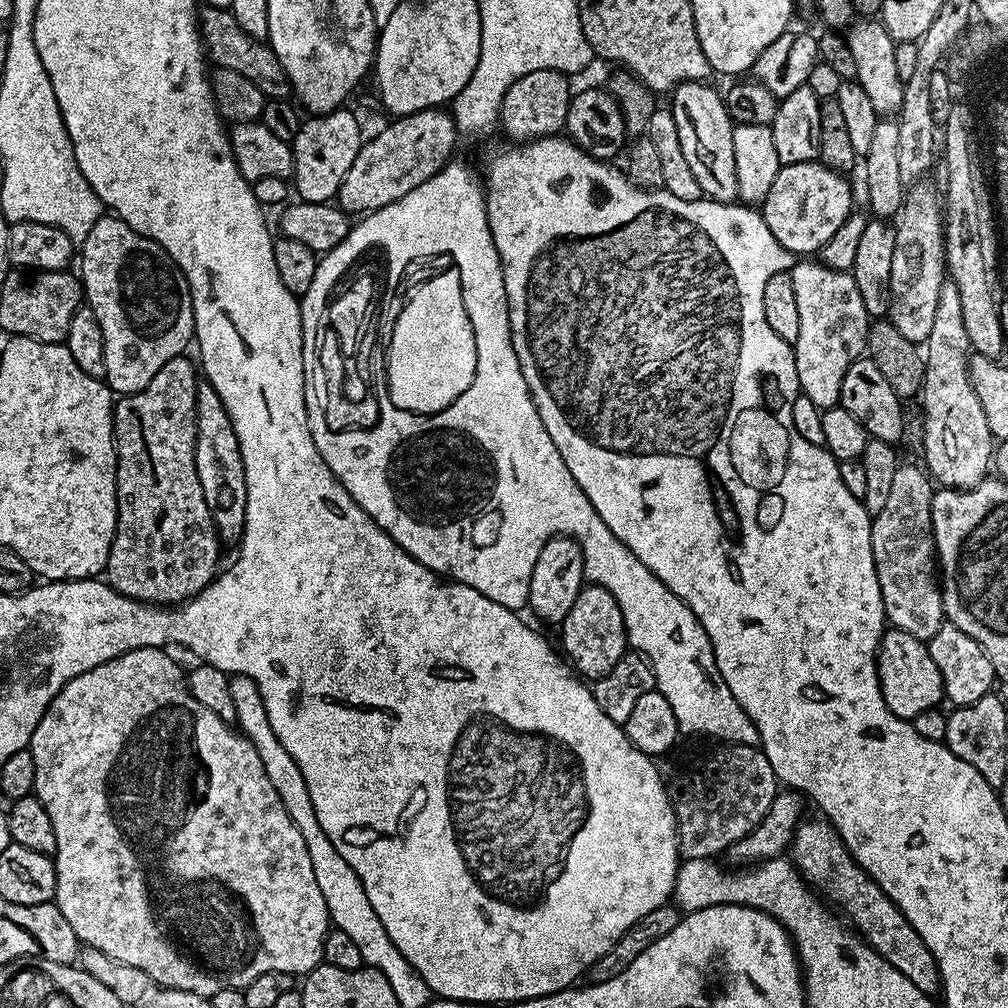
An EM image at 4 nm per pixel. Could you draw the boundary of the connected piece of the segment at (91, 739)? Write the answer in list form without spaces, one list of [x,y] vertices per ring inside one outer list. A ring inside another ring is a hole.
[[[164,648],[130,650],[110,662],[102,662],[102,666],[94,666],[94,670],[86,670],[86,674],[78,674],[78,678],[66,682],[62,691],[52,699],[46,714],[42,714],[42,722],[38,722],[38,726],[34,730],[30,745],[30,751],[34,758],[34,794],[42,802],[42,806],[46,806],[46,814],[50,814],[50,823],[54,826],[54,838],[56,839],[55,906],[62,914],[62,918],[66,918],[66,922],[70,922],[81,945],[102,950],[102,954],[110,954],[110,958],[118,958],[118,962],[126,962],[126,966],[138,966],[138,970],[146,970],[146,974],[150,974],[150,978],[154,978],[154,982],[161,989],[177,988],[210,998],[214,994],[218,994],[218,990],[227,988],[242,990],[250,982],[254,982],[254,978],[258,978],[258,974],[289,972],[293,978],[303,977],[322,963],[324,939],[330,930],[326,898],[322,898],[322,890],[318,890],[318,882],[314,879],[314,866],[310,866],[310,853],[306,851],[306,841],[298,831],[298,826],[294,826],[290,814],[286,814],[286,806],[282,806],[282,798],[278,798],[278,790],[274,790],[270,778],[266,778],[266,766],[256,747],[248,741],[247,736],[230,726],[229,721],[223,720],[214,710],[202,706],[202,702],[198,702],[194,698],[194,694],[190,694],[185,669],[180,669],[179,662],[174,657],[167,656],[166,653]]]

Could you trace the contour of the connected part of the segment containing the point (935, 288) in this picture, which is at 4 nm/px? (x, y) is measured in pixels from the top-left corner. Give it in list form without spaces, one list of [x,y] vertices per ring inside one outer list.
[[[921,182],[907,189],[902,215],[894,224],[894,258],[890,258],[888,283],[888,316],[892,325],[898,334],[902,334],[902,338],[910,338],[910,342],[918,346],[927,341],[934,327],[938,298],[946,283],[945,209],[941,193],[936,193],[935,186],[928,183]]]

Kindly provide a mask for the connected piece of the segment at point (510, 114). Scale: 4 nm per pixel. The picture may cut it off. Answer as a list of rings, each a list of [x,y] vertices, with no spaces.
[[[543,68],[526,74],[506,90],[506,98],[500,107],[499,127],[512,142],[538,140],[542,136],[557,135],[568,123],[568,111],[574,88],[568,85],[569,77],[558,70]]]

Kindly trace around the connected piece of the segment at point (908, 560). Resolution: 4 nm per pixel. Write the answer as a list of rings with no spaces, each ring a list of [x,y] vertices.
[[[908,462],[894,472],[893,487],[882,513],[872,519],[871,550],[874,554],[875,572],[878,574],[879,589],[882,590],[882,600],[885,619],[896,628],[913,634],[914,638],[928,641],[945,623],[944,603],[940,592],[938,579],[938,564],[936,544],[932,532],[932,498],[935,492],[931,477],[920,467]]]

